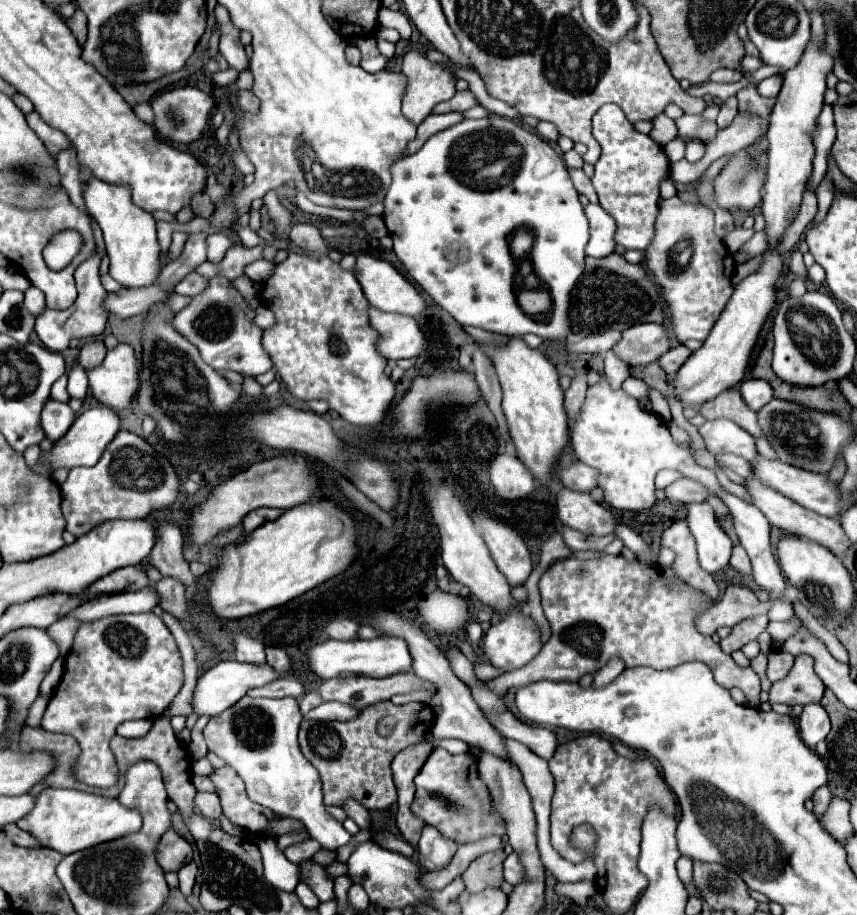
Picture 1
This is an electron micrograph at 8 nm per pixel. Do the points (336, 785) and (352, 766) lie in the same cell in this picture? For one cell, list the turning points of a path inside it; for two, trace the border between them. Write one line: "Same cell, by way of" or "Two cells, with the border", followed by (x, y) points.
Same cell, by way of (337, 772)

